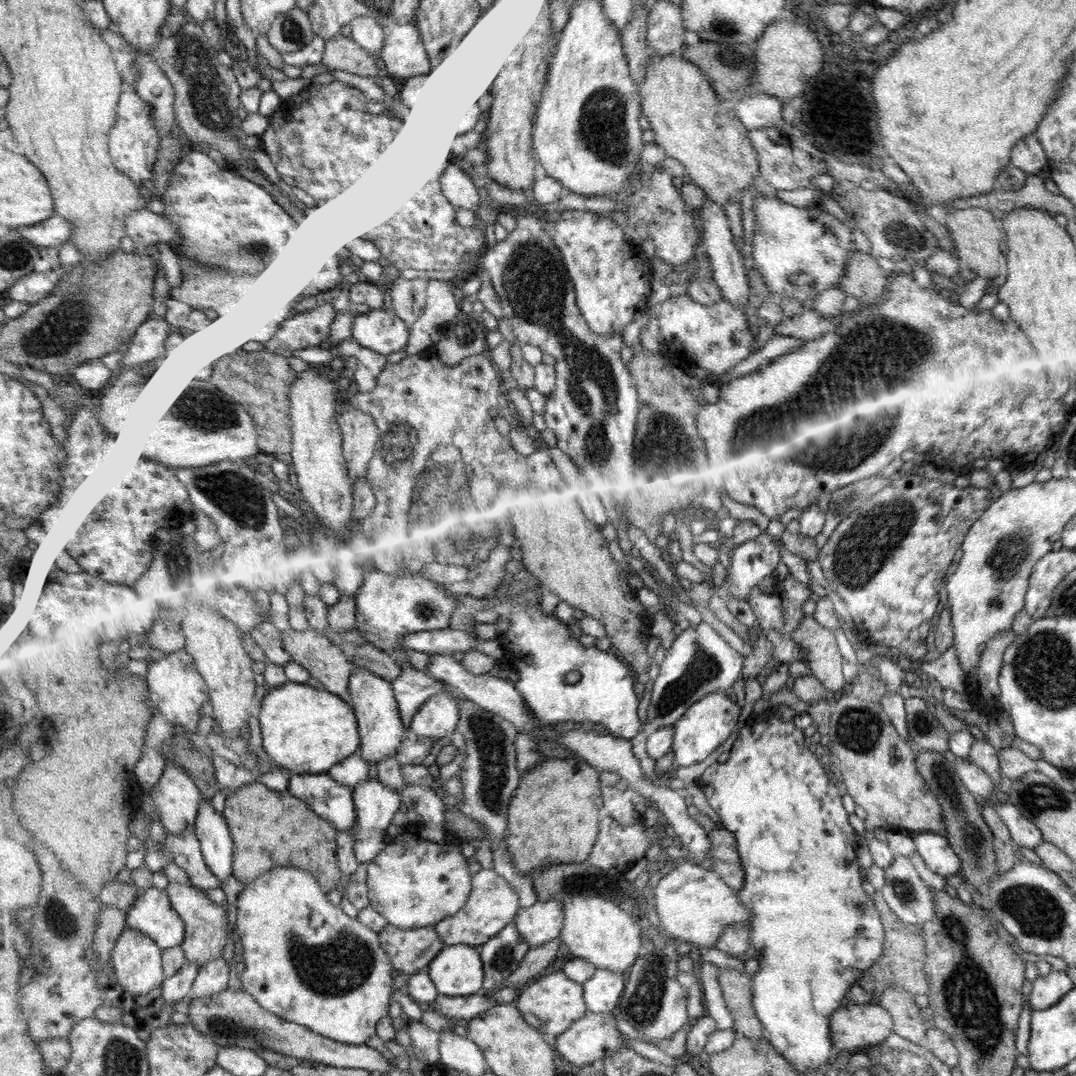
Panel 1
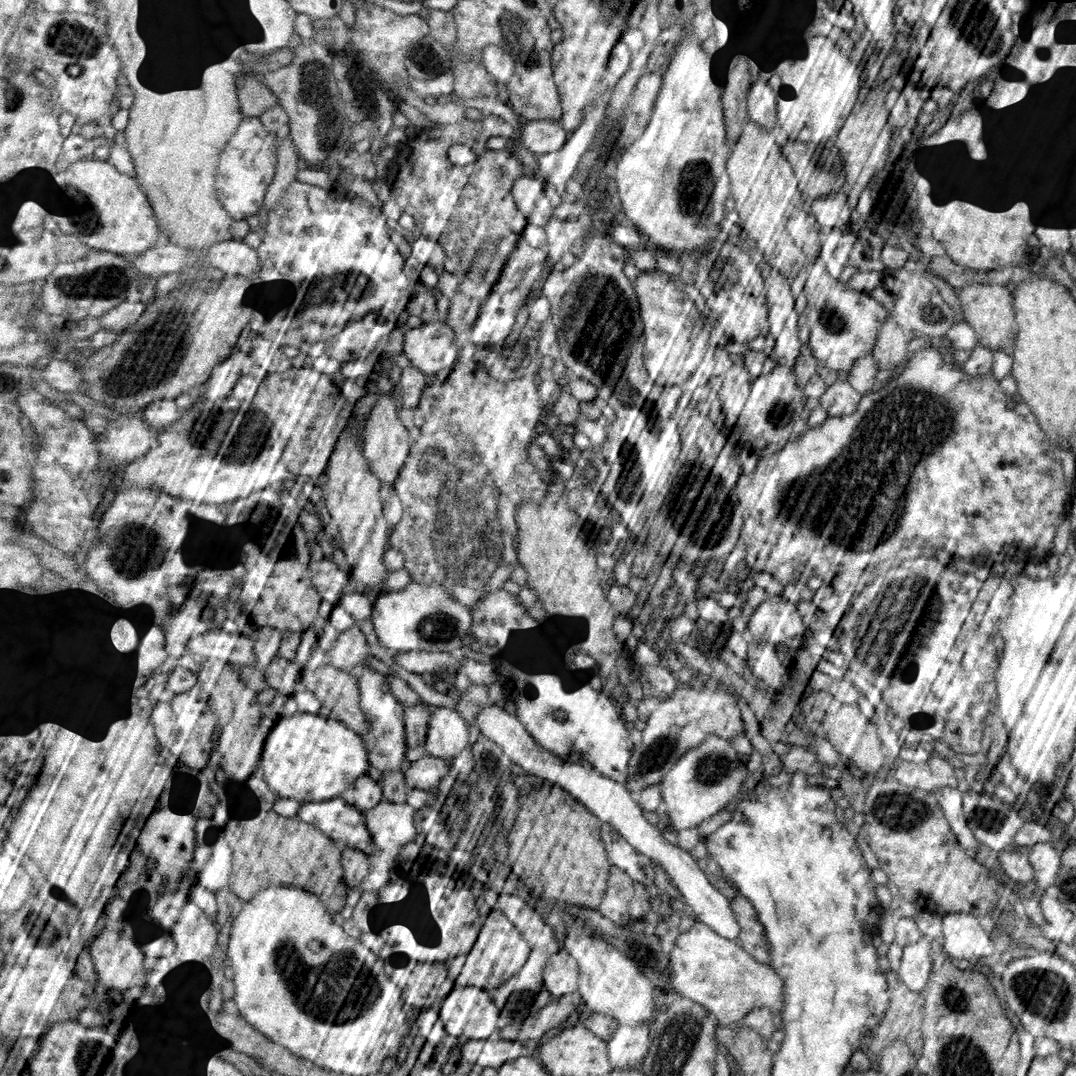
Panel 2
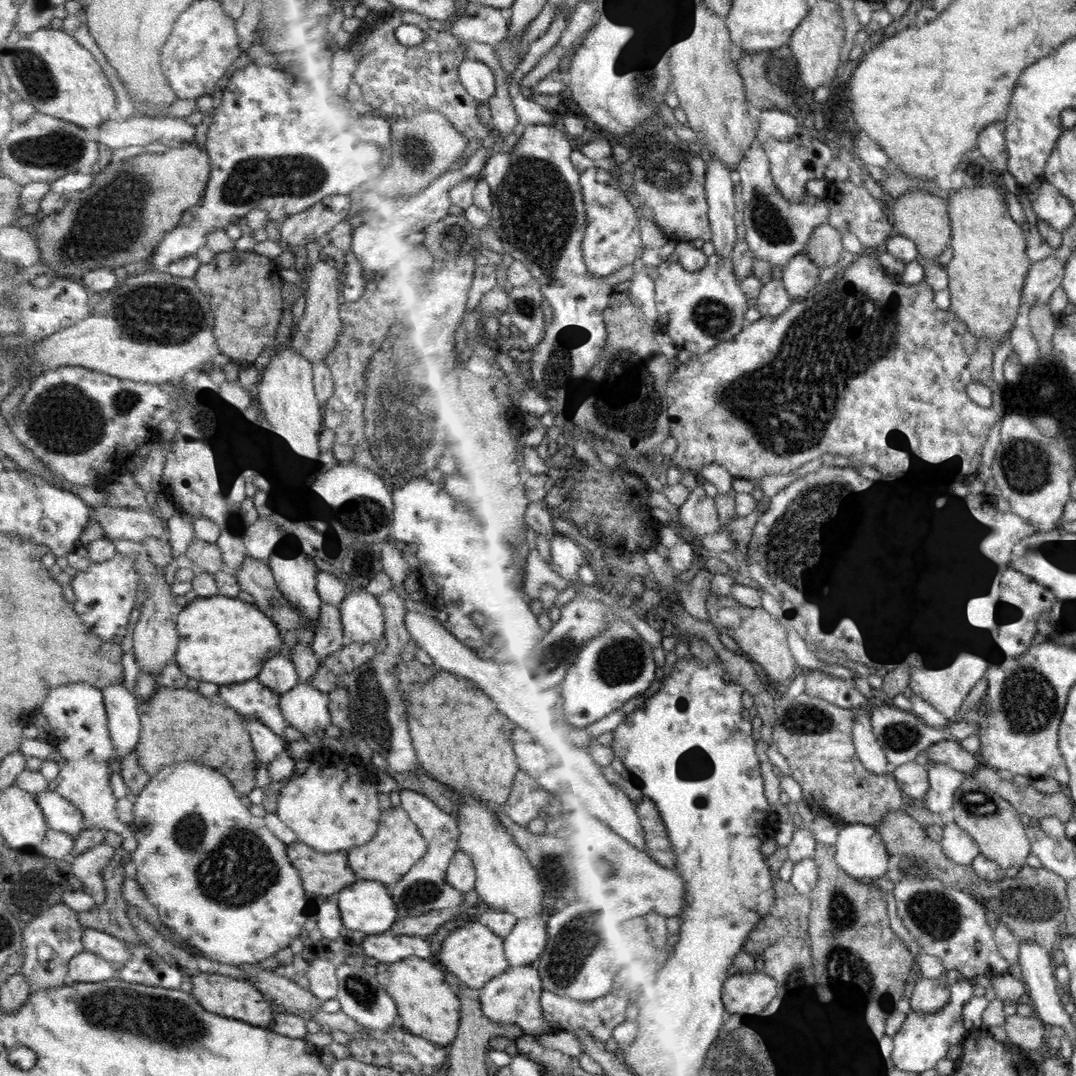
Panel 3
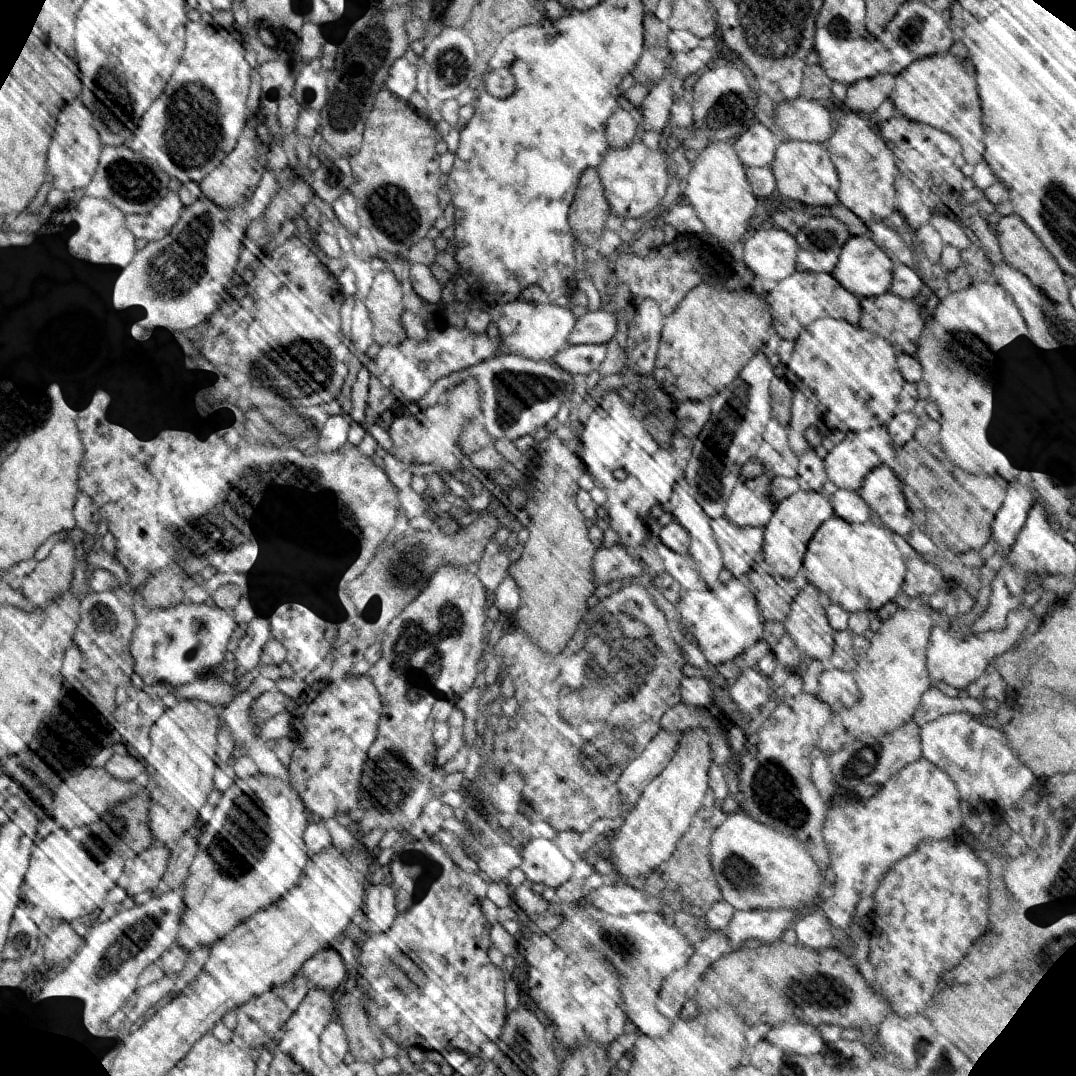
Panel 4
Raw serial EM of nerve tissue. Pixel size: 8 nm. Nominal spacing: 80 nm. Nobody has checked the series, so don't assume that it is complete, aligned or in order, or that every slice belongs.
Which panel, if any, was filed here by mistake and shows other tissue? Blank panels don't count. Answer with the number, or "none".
none

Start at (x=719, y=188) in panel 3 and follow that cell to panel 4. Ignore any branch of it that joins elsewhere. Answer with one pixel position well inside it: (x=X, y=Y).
(x=247, y=657)

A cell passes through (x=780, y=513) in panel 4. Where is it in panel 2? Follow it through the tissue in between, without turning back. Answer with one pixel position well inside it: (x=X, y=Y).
(x=387, y=743)

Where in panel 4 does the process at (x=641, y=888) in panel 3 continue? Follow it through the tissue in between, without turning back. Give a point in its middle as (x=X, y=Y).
(x=634, y=178)

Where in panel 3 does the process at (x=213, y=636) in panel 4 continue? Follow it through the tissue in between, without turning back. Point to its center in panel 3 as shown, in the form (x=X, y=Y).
(x=776, y=230)

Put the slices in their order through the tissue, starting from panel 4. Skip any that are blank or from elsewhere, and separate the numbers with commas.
4, 1, 2, 3

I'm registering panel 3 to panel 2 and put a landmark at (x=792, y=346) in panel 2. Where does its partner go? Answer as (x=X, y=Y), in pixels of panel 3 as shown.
(x=729, y=249)

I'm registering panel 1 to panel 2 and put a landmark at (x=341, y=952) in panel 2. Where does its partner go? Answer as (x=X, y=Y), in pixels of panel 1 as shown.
(x=340, y=926)

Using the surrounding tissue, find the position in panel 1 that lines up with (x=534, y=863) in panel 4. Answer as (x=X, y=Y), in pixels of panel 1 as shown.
(x=384, y=322)

